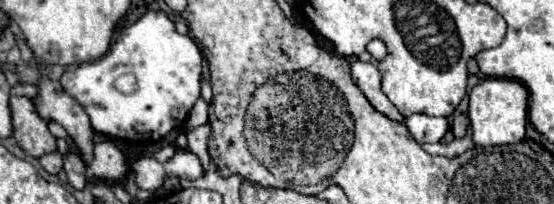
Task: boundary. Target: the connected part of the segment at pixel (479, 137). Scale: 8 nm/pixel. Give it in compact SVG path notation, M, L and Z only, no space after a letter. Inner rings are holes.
M485 78L469 94L469 120L473 130L473 140L477 146L499 146L515 144L525 138L527 126L527 102L529 92L517 80L507 78Z

